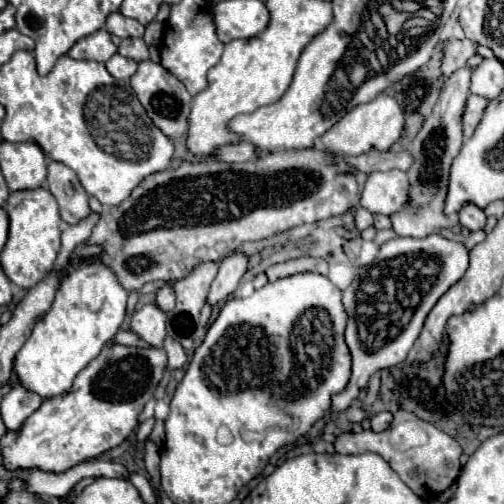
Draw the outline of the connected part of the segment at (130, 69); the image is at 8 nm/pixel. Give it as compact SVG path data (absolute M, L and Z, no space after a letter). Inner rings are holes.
M121 54L111 56L111 58L105 62L105 66L107 66L109 74L111 74L113 78L117 78L117 80L129 80L129 78L135 74L135 70L137 70L137 62L135 62L135 60L129 60L129 58L121 56Z

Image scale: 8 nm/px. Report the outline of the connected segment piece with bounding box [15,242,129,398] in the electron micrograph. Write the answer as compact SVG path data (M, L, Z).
M85 242L73 248L69 262L73 262L75 268L69 268L61 276L51 310L35 324L29 340L23 344L23 348L19 350L19 354L15 358L15 370L17 370L21 386L37 392L43 398L53 398L53 396L67 392L71 388L75 376L93 358L99 356L105 342L109 342L117 334L117 330L121 328L121 324L125 320L125 306L127 306L129 292L121 286L121 282L117 280L117 274L105 262L99 260L99 252L101 252L101 246L85 244Z

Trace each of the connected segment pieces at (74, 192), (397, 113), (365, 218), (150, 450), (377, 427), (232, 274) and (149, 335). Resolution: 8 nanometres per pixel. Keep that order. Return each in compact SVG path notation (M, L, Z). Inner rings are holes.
M49 162L47 188L59 204L59 214L65 222L77 224L87 218L91 208L87 204L87 192L77 180L77 174L61 162Z
M379 94L375 100L367 104L359 104L351 112L347 112L329 132L321 136L321 142L329 152L341 152L345 156L359 156L359 154L369 152L371 148L389 150L401 138L403 126L405 126L405 116L397 100L387 94Z
M357 208L357 216L355 216L355 222L357 222L357 228L359 230L365 230L373 224L373 214L365 208Z
M145 440L145 468L147 468L147 474L151 478L151 484L157 486L159 484L159 448L151 442L151 440Z
M379 412L379 414L375 414L375 416L371 418L371 428L373 428L373 432L383 432L383 430L387 430L389 424L391 424L391 420L393 420L391 412Z
M233 254L225 260L221 260L219 264L219 272L211 284L209 296L207 296L207 304L215 306L219 302L223 302L227 296L231 296L241 280L241 276L247 270L247 258L243 254Z
M145 304L141 310L137 310L131 316L131 330L137 332L151 346L163 348L163 340L167 336L165 320L167 320L167 314L161 312L157 304Z

